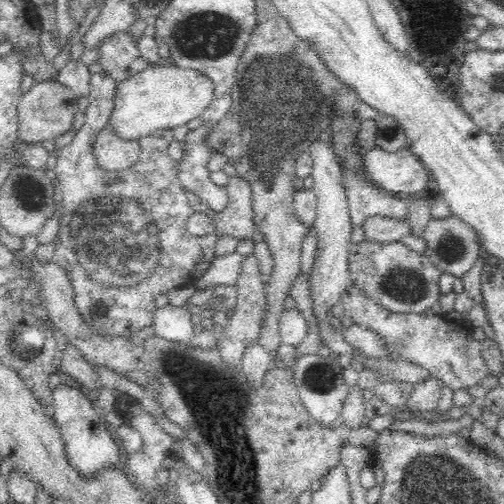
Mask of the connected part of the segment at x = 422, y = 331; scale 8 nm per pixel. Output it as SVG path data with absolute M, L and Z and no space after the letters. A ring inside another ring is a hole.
M354 282L342 292L342 300L340 304L344 306L344 314L350 316L354 320L354 324L364 326L368 332L374 332L380 340L380 348L386 352L386 360L402 360L420 368L426 368L428 374L432 378L436 378L440 384L444 384L444 388L450 390L470 390L472 386L482 384L484 378L492 378L490 370L484 364L482 358L482 344L474 340L474 332L470 328L470 324L466 320L450 320L450 314L432 314L432 312L424 312L424 314L398 314L398 312L390 312L386 310L382 304L378 304L372 296L366 296L366 292L356 286Z

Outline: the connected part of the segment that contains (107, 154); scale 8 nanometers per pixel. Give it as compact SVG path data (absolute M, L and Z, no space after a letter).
M108 120L98 136L96 136L96 144L94 144L94 152L96 152L96 160L100 162L102 168L106 170L120 170L130 166L138 154L140 154L140 140L132 140L132 138L124 138L112 120Z

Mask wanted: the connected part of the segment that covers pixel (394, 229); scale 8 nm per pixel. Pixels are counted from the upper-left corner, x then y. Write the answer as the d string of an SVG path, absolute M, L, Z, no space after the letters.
M378 214L368 216L360 226L364 230L362 234L364 242L372 242L372 244L392 244L410 236L408 222L398 222L392 218L378 216Z

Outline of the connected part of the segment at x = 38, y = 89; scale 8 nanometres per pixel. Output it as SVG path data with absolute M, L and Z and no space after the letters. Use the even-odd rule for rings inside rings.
M46 80L46 82L32 84L32 88L20 98L20 106L18 106L20 144L22 146L42 144L44 140L56 140L64 132L72 130L72 122L78 112L78 100L80 98L70 88L62 86L58 80L50 80L50 82Z

